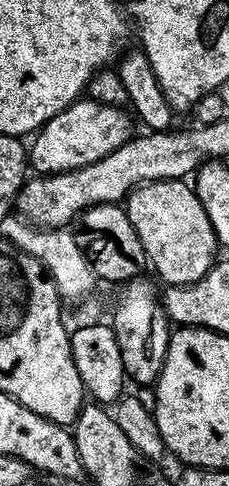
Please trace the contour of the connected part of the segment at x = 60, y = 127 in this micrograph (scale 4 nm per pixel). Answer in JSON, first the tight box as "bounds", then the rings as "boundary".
{"bounds":[27,96,130,175],"boundary":[[[85,96],[71,103],[63,112],[51,116],[40,130],[32,135],[27,146],[27,162],[34,175],[62,174],[75,168],[83,168],[87,164],[95,164],[95,160],[103,160],[103,156],[113,154],[124,142],[129,141],[130,115],[119,106],[108,106],[102,102],[94,102]]]}

